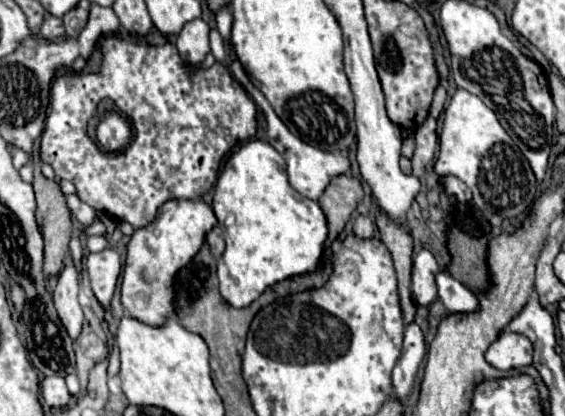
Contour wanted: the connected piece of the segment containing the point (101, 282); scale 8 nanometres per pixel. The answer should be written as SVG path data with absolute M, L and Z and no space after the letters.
M106 249L100 253L90 253L86 259L86 269L90 275L92 291L100 303L108 303L114 295L116 281L120 275L120 257L114 249Z

